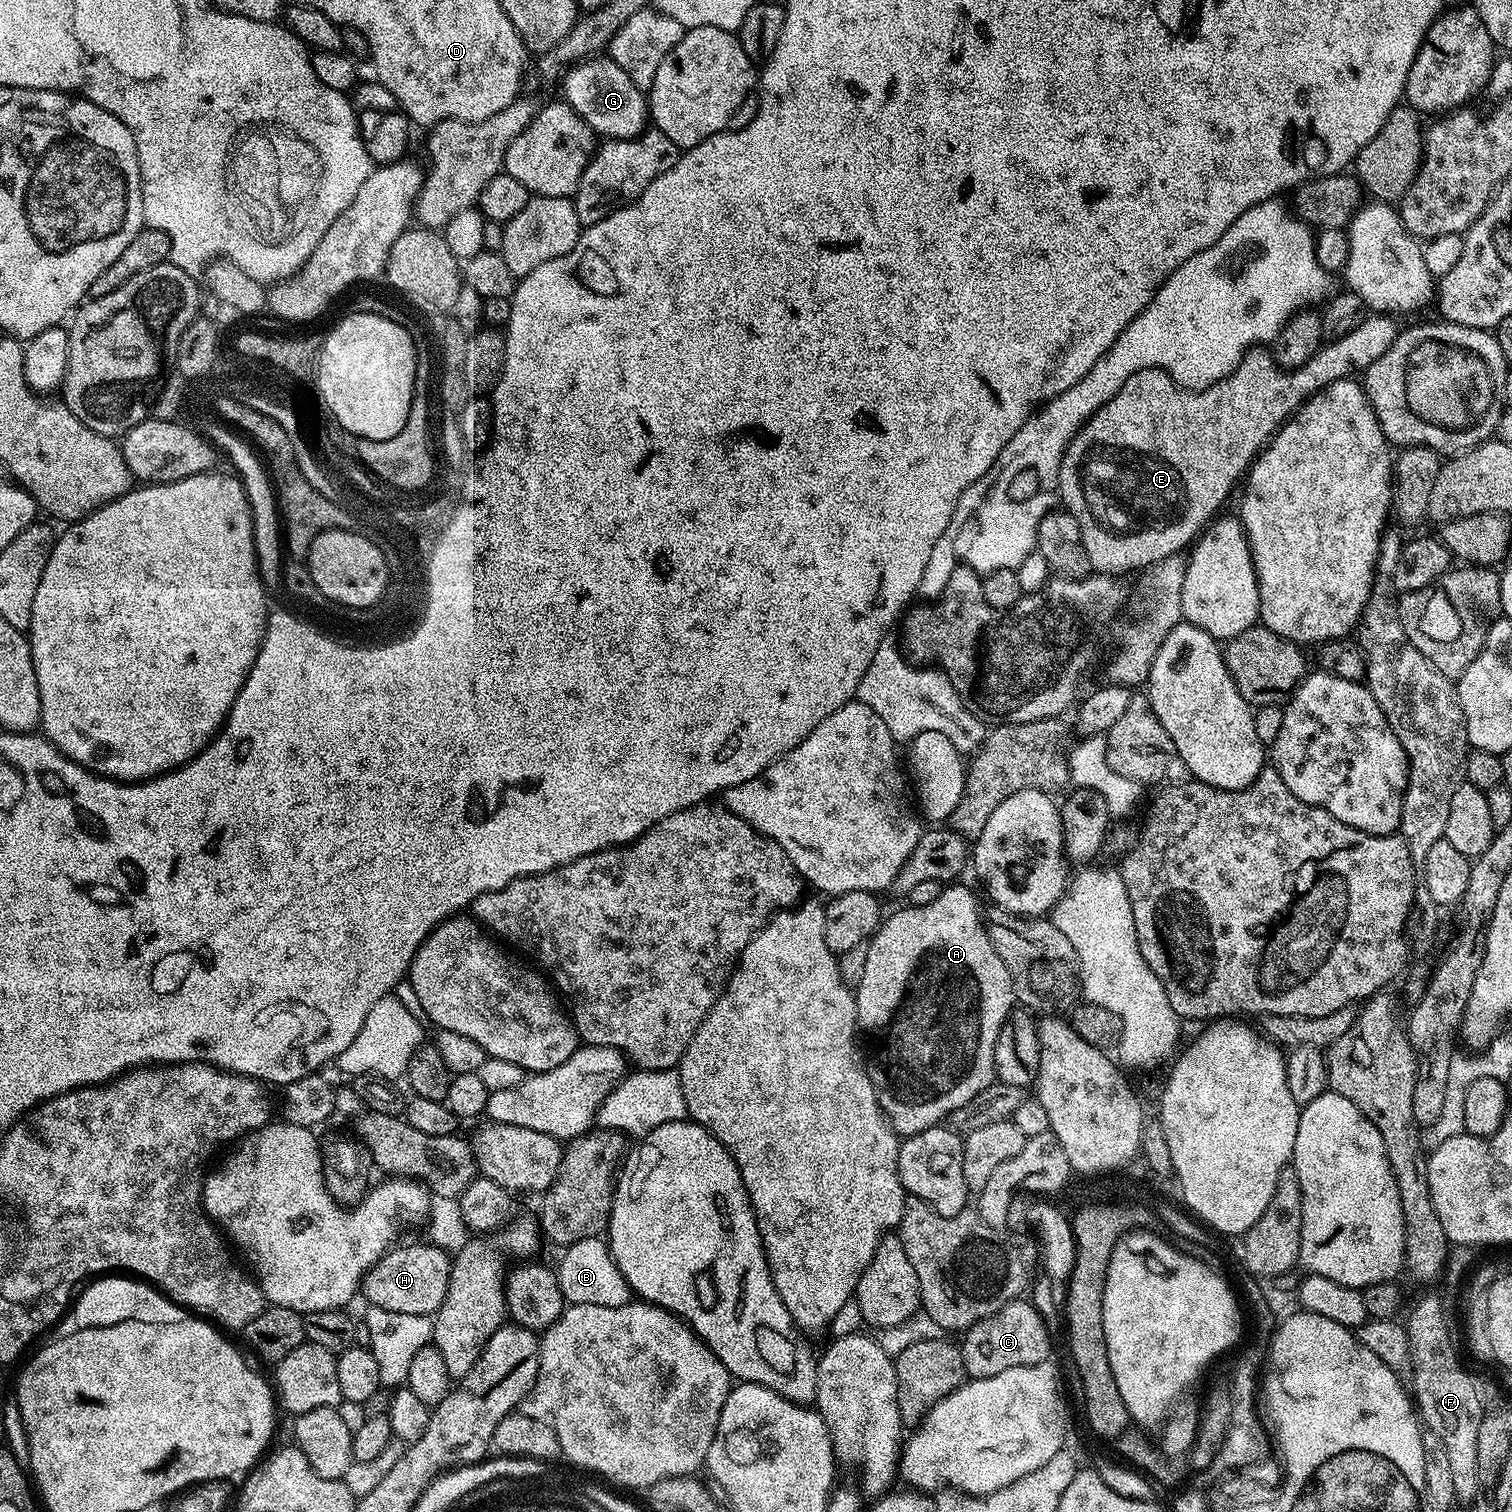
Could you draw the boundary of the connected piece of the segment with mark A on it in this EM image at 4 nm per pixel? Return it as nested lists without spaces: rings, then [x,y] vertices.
[[[960,882],[953,883],[951,886],[945,887],[945,892],[940,892],[933,898],[929,904],[920,904],[917,908],[904,908],[901,912],[896,912],[892,917],[885,919],[881,923],[880,927],[876,930],[876,935],[871,940],[867,941],[868,953],[866,954],[866,970],[862,973],[860,983],[855,985],[854,991],[856,994],[856,1023],[859,1031],[868,1039],[868,1052],[866,1048],[866,1067],[868,1070],[868,1076],[872,1080],[874,1090],[878,1094],[878,1102],[882,1106],[884,1116],[888,1120],[888,1123],[892,1125],[894,1131],[896,1131],[901,1137],[913,1136],[918,1134],[922,1130],[927,1128],[937,1127],[941,1122],[947,1121],[948,1115],[954,1110],[958,1110],[958,1106],[966,1106],[966,1102],[970,1102],[970,1098],[974,1098],[974,1094],[982,1094],[982,1090],[986,1090],[986,1086],[990,1086],[994,1083],[994,1077],[996,1074],[996,1067],[994,1066],[994,1042],[998,1038],[1000,1028],[1004,1024],[1004,1019],[1008,1016],[1008,1013],[1012,1011],[1014,1007],[1014,993],[1012,991],[1012,975],[1006,970],[1006,966],[1002,962],[1002,958],[998,958],[998,950],[994,950],[994,942],[990,942],[988,937],[988,929],[986,927],[985,917],[982,915],[982,908],[980,912],[980,904],[976,901],[976,896],[968,888],[963,888]]]

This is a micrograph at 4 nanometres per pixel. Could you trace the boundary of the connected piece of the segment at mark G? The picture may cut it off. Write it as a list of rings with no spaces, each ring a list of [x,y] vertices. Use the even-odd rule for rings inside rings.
[[[597,54],[581,60],[563,73],[563,99],[592,127],[597,137],[609,140],[629,140],[639,136],[650,124],[648,97],[645,89],[630,82],[630,74],[618,66],[611,56]]]

